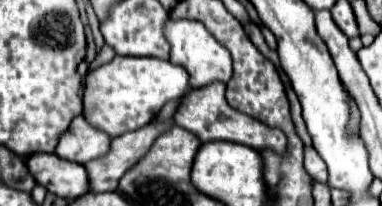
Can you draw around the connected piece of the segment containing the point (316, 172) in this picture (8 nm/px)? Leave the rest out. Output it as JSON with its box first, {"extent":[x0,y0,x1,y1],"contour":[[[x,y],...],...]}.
{"extent":[304,148,328,182],"contour":[[[314,148],[304,150],[304,168],[312,178],[326,182],[326,174],[328,174],[326,164],[324,164],[324,160],[318,156],[318,152]]]}

